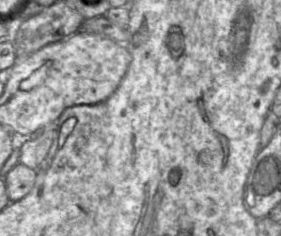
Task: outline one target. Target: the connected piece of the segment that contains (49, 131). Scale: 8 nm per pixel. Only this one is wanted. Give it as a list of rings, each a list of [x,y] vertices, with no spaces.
[[[56,124],[47,126],[33,136],[21,140],[19,162],[37,170],[48,155],[56,137]]]

